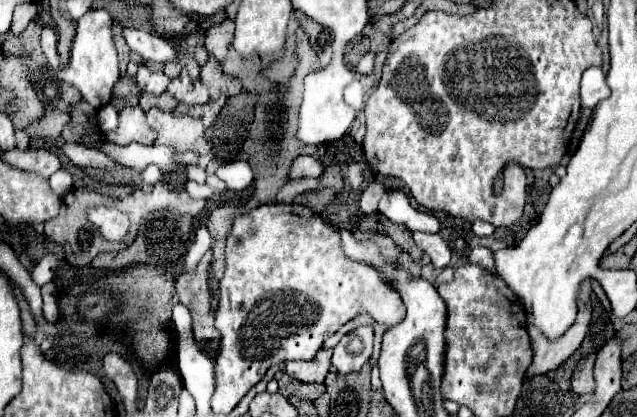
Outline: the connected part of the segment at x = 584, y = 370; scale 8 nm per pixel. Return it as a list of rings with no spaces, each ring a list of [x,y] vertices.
[[[588,354],[586,358],[582,358],[572,374],[572,390],[576,394],[592,394],[594,392],[594,376],[592,376],[592,368],[594,368],[594,354]]]

